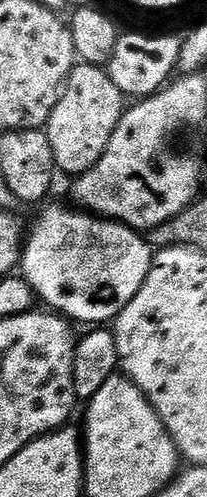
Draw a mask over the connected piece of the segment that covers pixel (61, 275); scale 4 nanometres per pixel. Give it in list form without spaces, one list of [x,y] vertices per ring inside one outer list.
[[[54,205],[39,215],[34,230],[31,233],[29,230],[24,241],[20,273],[35,294],[50,304],[47,306],[71,322],[110,323],[124,311],[124,307],[133,299],[136,291],[144,287],[144,279],[148,279],[148,271],[154,266],[155,250],[139,230],[131,229],[121,221],[99,217],[89,211],[77,212],[73,213],[62,205]]]

